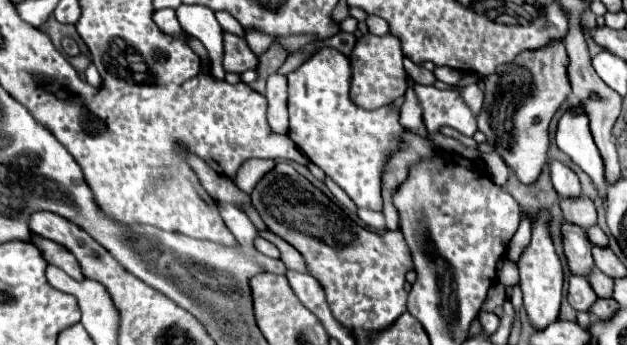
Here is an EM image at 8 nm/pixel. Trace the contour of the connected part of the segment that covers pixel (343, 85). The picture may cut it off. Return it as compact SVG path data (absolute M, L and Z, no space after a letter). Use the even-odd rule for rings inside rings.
M323 48L287 78L289 138L313 164L331 176L359 208L381 212L381 172L389 154L397 148L397 136L403 132L399 110L383 106L371 112L355 106L349 98L349 58L335 48Z

